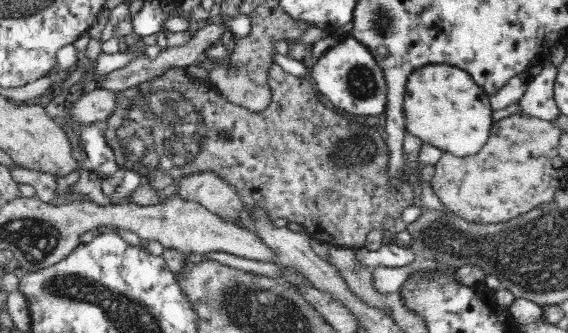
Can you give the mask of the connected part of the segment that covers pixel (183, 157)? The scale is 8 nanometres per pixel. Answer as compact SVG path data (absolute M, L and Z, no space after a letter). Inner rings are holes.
M276 63L268 71L268 82L272 90L270 107L252 113L227 103L213 89L212 83L198 85L187 78L183 68L170 68L152 81L117 93L120 108L103 125L106 140L114 148L116 160L122 167L147 176L157 192L169 191L175 179L210 171L267 211L272 220L282 218L302 225L310 238L323 244L360 249L374 229L404 236L407 224L402 220L403 211L419 203L417 184L408 167L408 154L403 153L406 171L395 185L389 175L388 144L380 130L330 109L320 102L310 81L292 76ZM223 129L231 131L228 143L218 136Z

